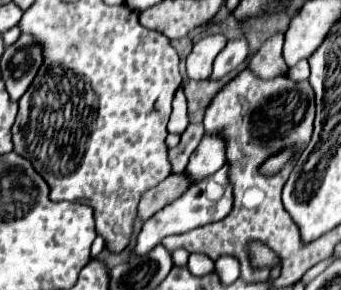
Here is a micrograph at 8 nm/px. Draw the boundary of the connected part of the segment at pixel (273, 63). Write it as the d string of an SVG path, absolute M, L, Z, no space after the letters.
M277 33L269 41L265 41L263 47L255 53L255 57L249 63L249 69L263 79L285 75L287 65L283 61L281 47L283 47L283 33Z

